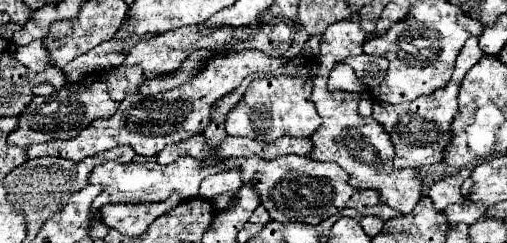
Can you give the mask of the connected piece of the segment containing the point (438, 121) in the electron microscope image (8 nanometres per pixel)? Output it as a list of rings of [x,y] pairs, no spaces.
[[[477,38],[469,40],[469,42],[465,42],[461,54],[457,56],[455,72],[453,72],[449,84],[443,86],[441,90],[433,92],[431,96],[417,98],[413,102],[401,102],[401,104],[387,104],[387,102],[377,102],[377,100],[373,102],[373,118],[377,122],[381,122],[381,126],[385,128],[385,132],[389,132],[389,136],[395,144],[393,164],[397,168],[419,168],[419,166],[441,162],[445,148],[453,138],[451,124],[459,112],[457,110],[457,96],[461,90],[461,82],[463,82],[465,74],[469,72],[469,68],[481,56],[483,56],[483,50],[477,46]]]

